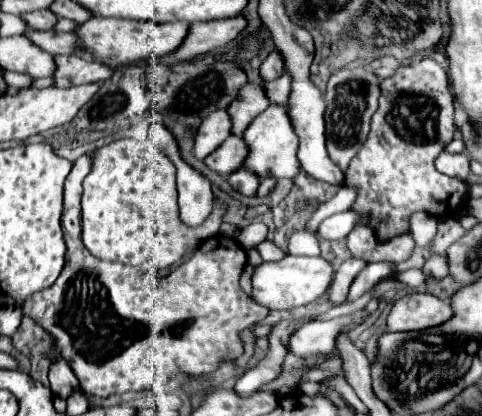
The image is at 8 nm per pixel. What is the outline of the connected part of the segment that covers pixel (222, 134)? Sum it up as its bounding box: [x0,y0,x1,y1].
[194,108,232,158]

